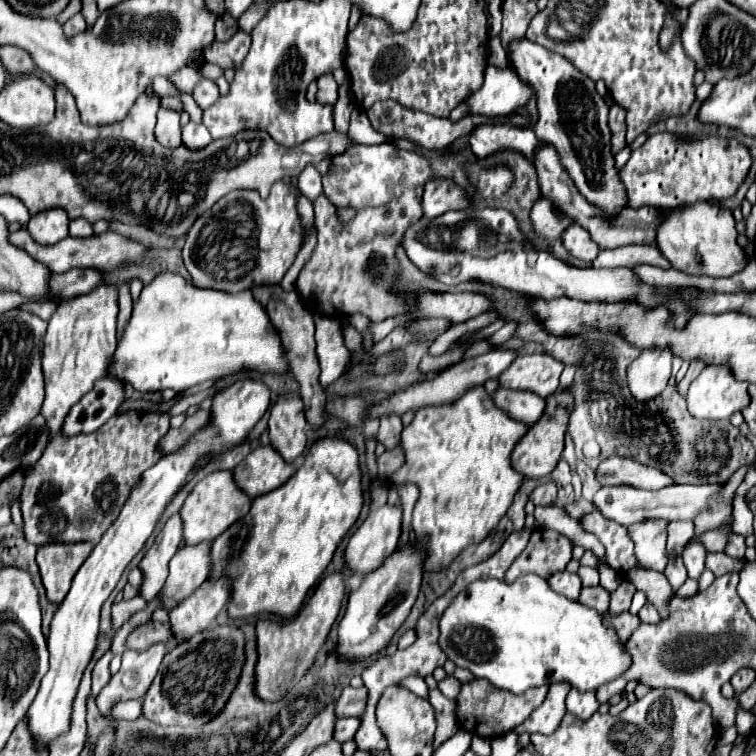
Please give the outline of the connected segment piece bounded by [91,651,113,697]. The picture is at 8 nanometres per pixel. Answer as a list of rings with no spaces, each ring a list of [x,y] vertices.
[[[107,651],[93,667],[93,683],[91,683],[91,691],[93,691],[93,697],[97,697],[97,693],[101,691],[101,687],[109,681],[111,673],[109,673],[109,663],[113,659],[113,651]]]

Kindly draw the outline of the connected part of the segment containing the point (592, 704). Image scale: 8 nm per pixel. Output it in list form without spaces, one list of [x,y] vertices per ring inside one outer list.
[[[571,689],[567,695],[567,711],[573,713],[579,719],[589,719],[599,709],[599,703],[595,699],[595,693],[577,693],[577,689]]]

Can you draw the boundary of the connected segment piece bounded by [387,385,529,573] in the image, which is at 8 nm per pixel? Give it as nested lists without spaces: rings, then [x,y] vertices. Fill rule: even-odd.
[[[483,385],[467,391],[459,401],[451,405],[419,409],[411,425],[403,429],[401,447],[405,453],[405,463],[389,477],[391,487],[387,505],[401,507],[401,497],[397,489],[407,483],[417,485],[419,499],[413,509],[413,533],[419,543],[427,539],[423,573],[439,573],[445,567],[449,567],[463,553],[465,547],[481,543],[505,517],[523,481],[523,475],[519,475],[511,467],[509,455],[515,443],[527,433],[527,429],[529,427],[525,427],[525,423],[513,421],[505,411],[497,409],[497,405],[493,405],[493,399],[487,395]]]

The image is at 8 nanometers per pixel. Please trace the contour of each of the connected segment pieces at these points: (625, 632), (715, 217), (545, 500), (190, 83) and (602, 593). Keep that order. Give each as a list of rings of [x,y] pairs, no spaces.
[[[625,611],[625,613],[617,615],[617,617],[611,617],[609,613],[605,613],[605,617],[609,617],[609,625],[613,625],[617,629],[617,635],[621,637],[621,641],[627,641],[633,635],[633,631],[641,625],[639,617],[629,613],[629,611]]]
[[[693,203],[685,211],[671,213],[657,231],[657,249],[667,257],[671,267],[687,275],[711,275],[711,277],[731,277],[745,269],[747,255],[737,243],[735,217],[731,209],[719,203]]]
[[[547,481],[547,483],[541,483],[539,487],[535,487],[529,499],[539,507],[549,507],[549,505],[553,505],[555,497],[557,497],[557,487],[553,481]]]
[[[190,66],[180,69],[168,78],[178,90],[186,93],[192,92],[195,85],[202,79],[203,77],[198,68]]]
[[[601,585],[583,587],[581,595],[579,595],[579,601],[583,605],[589,605],[591,609],[595,609],[599,613],[605,613],[609,609],[609,591],[605,587],[601,587]]]

